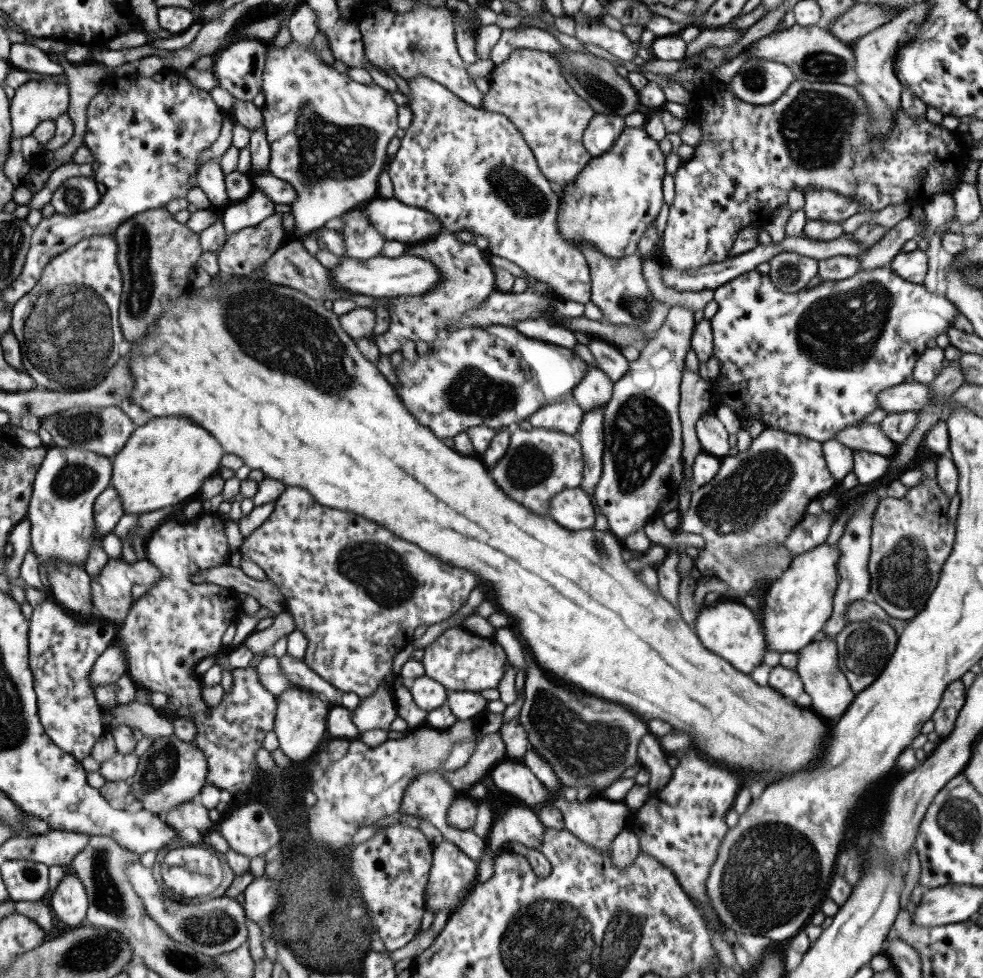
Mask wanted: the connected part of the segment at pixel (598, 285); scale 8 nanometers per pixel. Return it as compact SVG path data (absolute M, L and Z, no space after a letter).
M587 243L575 247L587 261L590 274L590 301L601 310L603 322L611 326L627 326L650 337L659 330L668 308L665 307L665 303L656 301L645 285L640 257L635 254L623 258L607 257Z

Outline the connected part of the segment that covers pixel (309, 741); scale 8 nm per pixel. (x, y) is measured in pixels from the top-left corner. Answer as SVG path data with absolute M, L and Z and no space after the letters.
M291 685L289 689L276 696L276 702L276 713L271 732L275 733L279 750L290 761L309 758L325 736L325 719L329 705L322 697L301 685Z

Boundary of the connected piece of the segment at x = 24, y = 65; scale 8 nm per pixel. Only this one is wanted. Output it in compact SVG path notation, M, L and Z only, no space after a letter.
M10 44L7 62L15 69L39 75L64 75L58 62L52 62L46 53L29 44Z

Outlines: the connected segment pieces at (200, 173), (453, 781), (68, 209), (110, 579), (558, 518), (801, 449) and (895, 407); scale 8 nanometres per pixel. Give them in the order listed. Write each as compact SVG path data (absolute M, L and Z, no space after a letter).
M217 160L205 162L197 169L195 175L197 186L205 193L211 207L223 208L229 206L225 192L224 174Z
M498 731L483 735L477 747L467 758L462 768L446 773L449 785L458 792L464 792L471 783L480 782L499 761L505 758L505 749Z
M76 176L64 180L48 202L57 214L82 213L93 208L100 199L92 177Z
M108 558L106 564L99 570L98 576L90 578L91 602L95 619L104 619L116 627L120 627L131 604L130 587L139 584L148 589L160 579L158 571L146 560L128 564L121 560Z
M579 487L563 490L550 499L549 518L564 530L594 528L595 514L587 495Z
M764 428L759 435L752 439L750 442L749 448L747 450L743 450L743 452L738 452L734 456L725 455L720 458L720 465L718 468L718 472L715 473L715 476L711 478L707 484L704 484L702 487L699 486L697 489L693 490L690 496L690 502L688 503L688 508L679 512L679 526L678 531L673 534L681 535L687 534L691 537L698 535L703 541L703 546L698 550L697 561L694 562L695 573L701 573L701 575L708 575L719 578L719 580L723 580L725 584L727 584L727 595L725 599L740 602L737 598L739 594L745 594L749 592L753 586L755 586L756 582L761 580L762 577L762 568L757 567L754 563L750 563L749 565L741 565L738 562L738 558L742 558L742 554L754 554L754 550L761 547L761 545L781 545L786 541L786 537L791 533L791 529L793 529L799 521L806 515L805 509L807 505L817 498L817 495L821 492L827 492L831 489L834 482L837 482L831 473L829 473L829 469L827 469L827 465L825 464L825 459L823 458L823 453L821 452L821 443L811 440L810 438L805 438L800 434L789 434L789 432L785 430L773 430L771 428Z
M915 381L895 384L890 389L875 394L875 401L877 408L887 413L923 410L930 406L929 385Z

